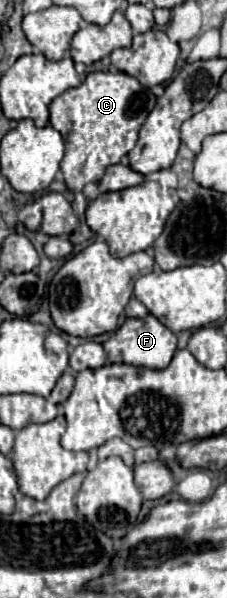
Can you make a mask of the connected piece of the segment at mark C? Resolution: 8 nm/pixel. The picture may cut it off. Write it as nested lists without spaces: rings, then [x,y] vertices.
[[[91,72],[81,86],[57,96],[49,104],[49,124],[65,138],[61,172],[67,188],[81,192],[85,184],[99,182],[107,166],[119,164],[133,150],[139,128],[153,106],[153,92],[123,72]]]

